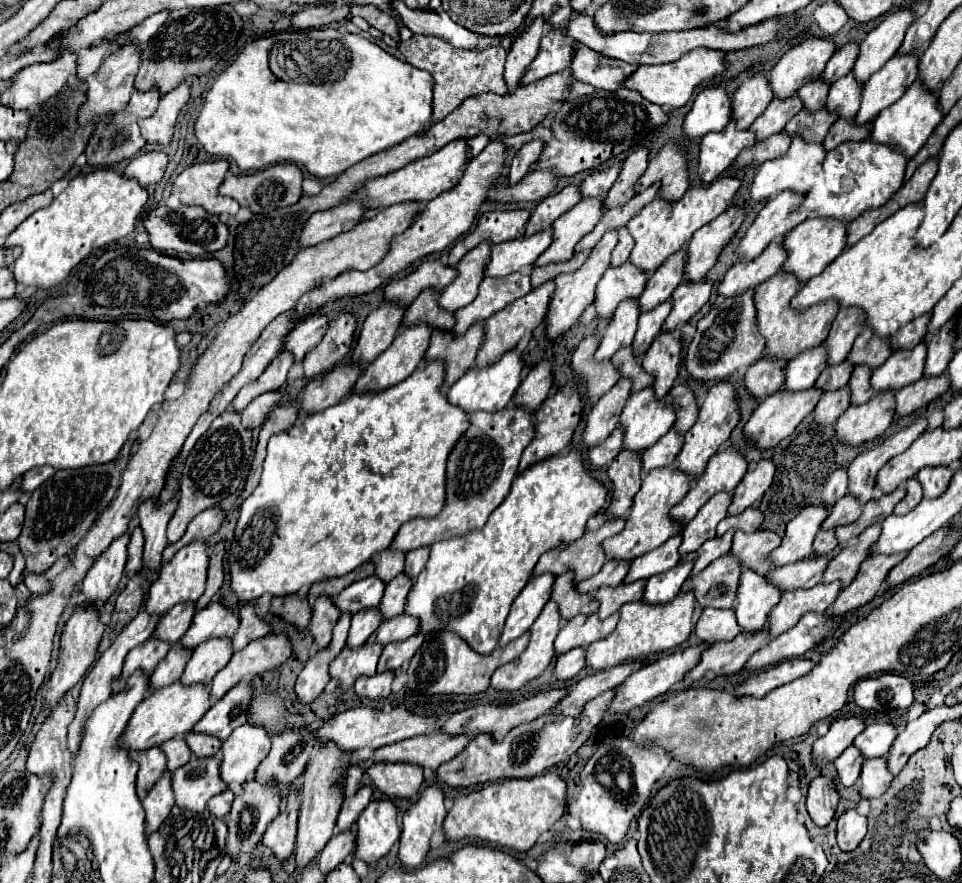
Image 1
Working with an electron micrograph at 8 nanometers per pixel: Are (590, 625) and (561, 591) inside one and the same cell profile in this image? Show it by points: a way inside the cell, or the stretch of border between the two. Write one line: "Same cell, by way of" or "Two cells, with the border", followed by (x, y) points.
Two cells, with the border (564, 623), (570, 621), (572, 618), (578, 617), (578, 614), (592, 615), (597, 613)

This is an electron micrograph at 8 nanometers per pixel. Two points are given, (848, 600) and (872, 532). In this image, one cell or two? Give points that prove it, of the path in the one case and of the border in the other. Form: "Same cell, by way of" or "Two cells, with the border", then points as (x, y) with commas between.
Two cells, with the border (842, 589), (850, 586), (862, 562), (868, 560), (868, 558)

